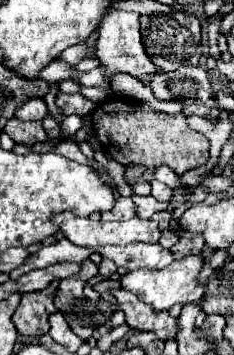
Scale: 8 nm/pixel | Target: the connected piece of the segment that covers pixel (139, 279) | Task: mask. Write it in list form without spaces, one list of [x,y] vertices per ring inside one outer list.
[[[187,256],[181,260],[173,260],[167,268],[163,270],[149,270],[149,268],[139,268],[131,270],[127,276],[121,278],[121,286],[129,292],[133,292],[139,300],[151,304],[155,310],[171,310],[175,304],[189,304],[197,302],[203,298],[205,290],[199,282],[199,272],[203,268],[203,258],[201,256]]]

